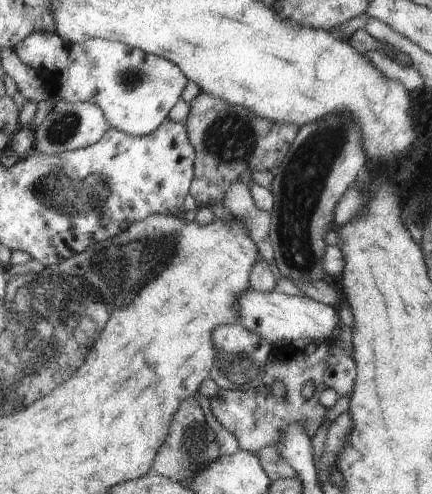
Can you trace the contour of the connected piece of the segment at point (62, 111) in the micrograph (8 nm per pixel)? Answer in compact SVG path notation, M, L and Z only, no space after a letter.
M57 101L39 126L34 127L34 149L44 154L60 154L90 146L109 129L108 120L100 106L88 102Z

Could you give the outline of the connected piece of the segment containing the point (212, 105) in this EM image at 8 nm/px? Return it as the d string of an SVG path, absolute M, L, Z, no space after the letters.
M201 92L190 103L190 114L185 120L186 132L188 132L188 140L192 144L192 148L196 150L196 160L194 160L194 174L191 180L189 193L194 197L196 202L202 205L218 204L224 200L224 195L228 192L228 188L240 180L240 175L248 169L264 171L264 158L268 154L268 146L270 146L270 168L280 164L286 152L292 144L292 140L296 138L300 127L294 123L278 123L268 118L260 118L254 112L250 112L244 106L230 104L221 98L216 98L209 93Z

